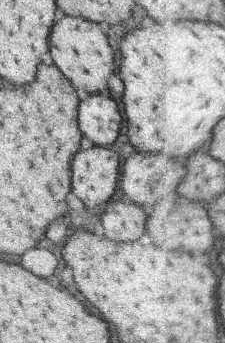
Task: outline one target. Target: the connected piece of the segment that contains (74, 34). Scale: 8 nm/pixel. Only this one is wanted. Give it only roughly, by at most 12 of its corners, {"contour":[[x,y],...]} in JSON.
{"contour":[[98,23],[52,27],[54,65],[78,91],[106,91],[114,51]]}

